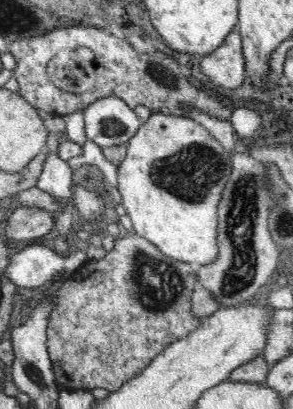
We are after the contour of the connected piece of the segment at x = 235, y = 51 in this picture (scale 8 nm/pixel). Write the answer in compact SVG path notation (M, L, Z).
M235 27L227 37L225 45L217 49L213 55L203 57L201 75L205 75L207 83L219 91L235 91L245 83L245 55L241 33Z

